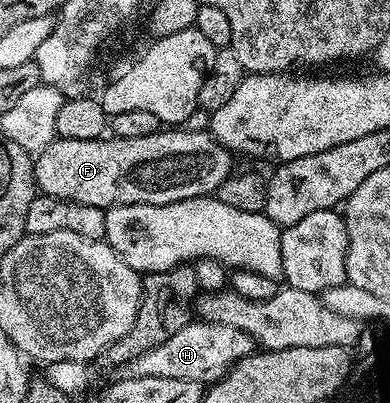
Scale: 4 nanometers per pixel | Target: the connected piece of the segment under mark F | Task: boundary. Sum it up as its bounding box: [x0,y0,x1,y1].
[33,130,234,209]

